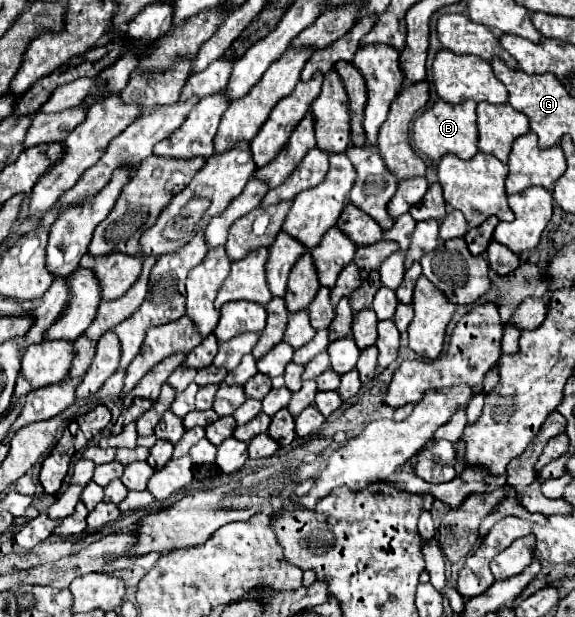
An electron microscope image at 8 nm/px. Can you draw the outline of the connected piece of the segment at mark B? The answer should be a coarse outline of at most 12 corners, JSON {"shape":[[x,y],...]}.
{"shape":[[435,101],[413,123],[413,143],[429,159],[471,159],[475,103]]}

